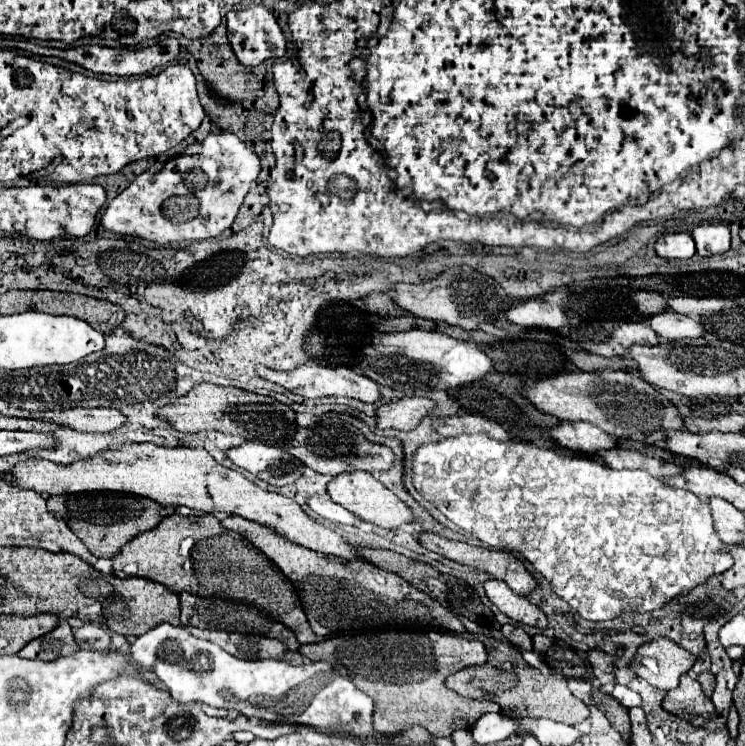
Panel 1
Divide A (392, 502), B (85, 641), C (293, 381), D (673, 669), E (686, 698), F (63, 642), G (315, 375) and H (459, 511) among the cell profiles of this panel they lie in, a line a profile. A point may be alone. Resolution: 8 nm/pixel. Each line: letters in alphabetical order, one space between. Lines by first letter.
A
B
C G
D
E
F
H

